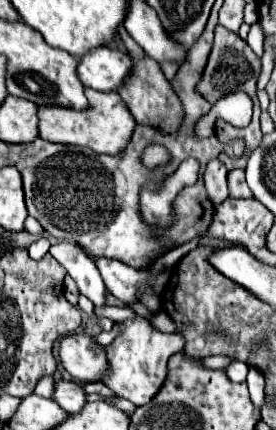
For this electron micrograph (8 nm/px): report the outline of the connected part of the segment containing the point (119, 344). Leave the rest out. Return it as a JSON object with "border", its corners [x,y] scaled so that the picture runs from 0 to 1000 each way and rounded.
{"border":[[[496,735],[475,749],[446,749],[446,772],[380,809],[380,819],[395,833],[395,865],[380,870],[373,893],[388,893],[424,921],[475,930],[489,944],[518,944],[591,898],[612,833],[591,833],[591,777],[562,767],[540,744]]]}

